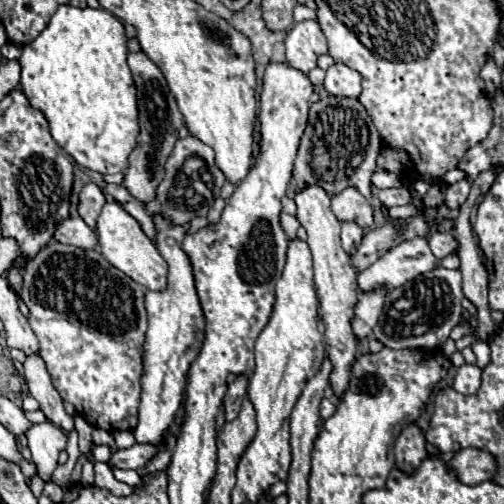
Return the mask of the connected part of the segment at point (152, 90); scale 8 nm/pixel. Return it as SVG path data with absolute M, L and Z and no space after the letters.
M128 54L128 66L134 74L134 84L138 88L138 122L140 122L140 134L138 142L128 158L128 170L122 180L122 188L130 192L132 198L136 198L142 204L148 204L156 198L156 188L164 178L164 164L168 156L172 154L174 142L178 140L178 130L184 124L184 118L178 110L178 104L174 96L168 90L166 78L160 72L160 68L144 54Z

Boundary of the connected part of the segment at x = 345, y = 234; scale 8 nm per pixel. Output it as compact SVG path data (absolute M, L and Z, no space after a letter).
M344 222L342 224L342 248L352 256L354 252L356 252L356 248L360 246L360 242L362 242L362 236L364 236L364 232L362 232L362 228L360 226L356 226L356 224L352 224L352 222Z

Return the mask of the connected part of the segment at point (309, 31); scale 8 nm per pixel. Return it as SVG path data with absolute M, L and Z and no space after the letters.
M304 20L294 24L284 44L286 44L286 62L304 74L316 68L316 58L320 54L328 52L324 32L316 20Z

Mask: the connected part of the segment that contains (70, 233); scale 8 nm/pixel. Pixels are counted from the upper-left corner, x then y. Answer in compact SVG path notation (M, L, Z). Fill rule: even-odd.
M68 218L58 226L58 234L54 238L62 244L72 244L82 250L94 250L98 244L96 232L82 220L82 218Z

